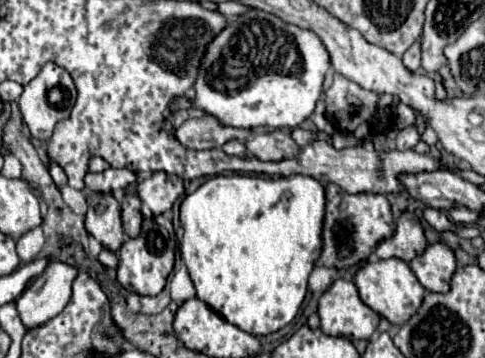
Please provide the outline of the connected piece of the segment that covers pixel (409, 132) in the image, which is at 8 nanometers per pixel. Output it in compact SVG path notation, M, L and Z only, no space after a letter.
M411 125L411 127L405 127L397 133L395 145L399 151L405 151L405 149L413 149L417 145L417 141L419 141L419 131L415 125Z

